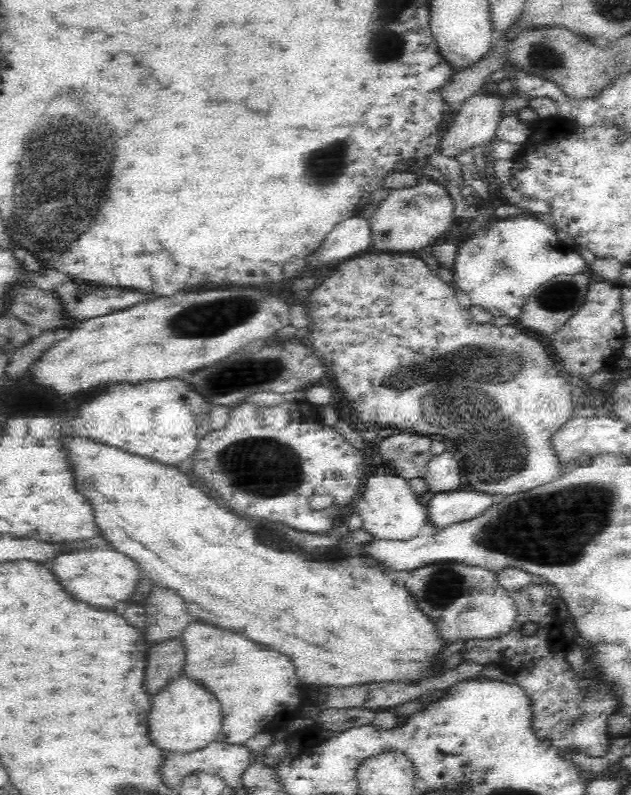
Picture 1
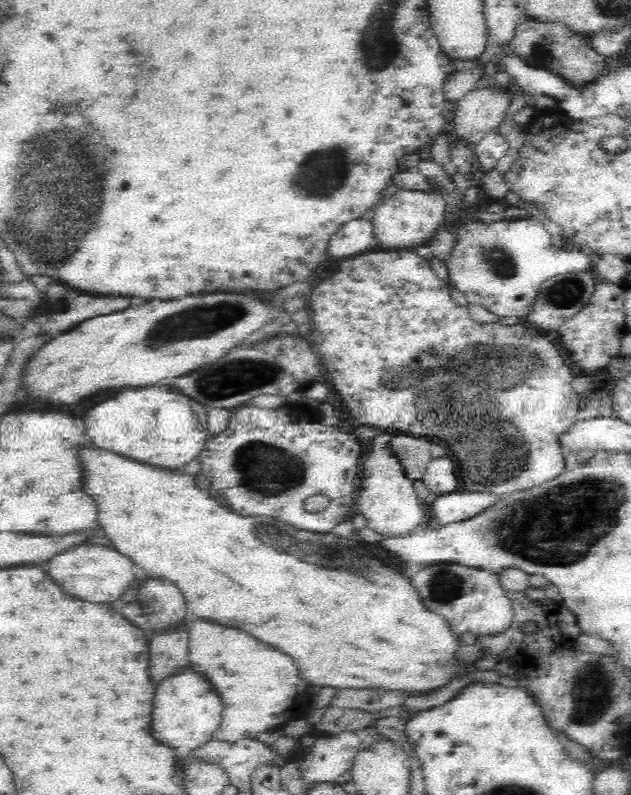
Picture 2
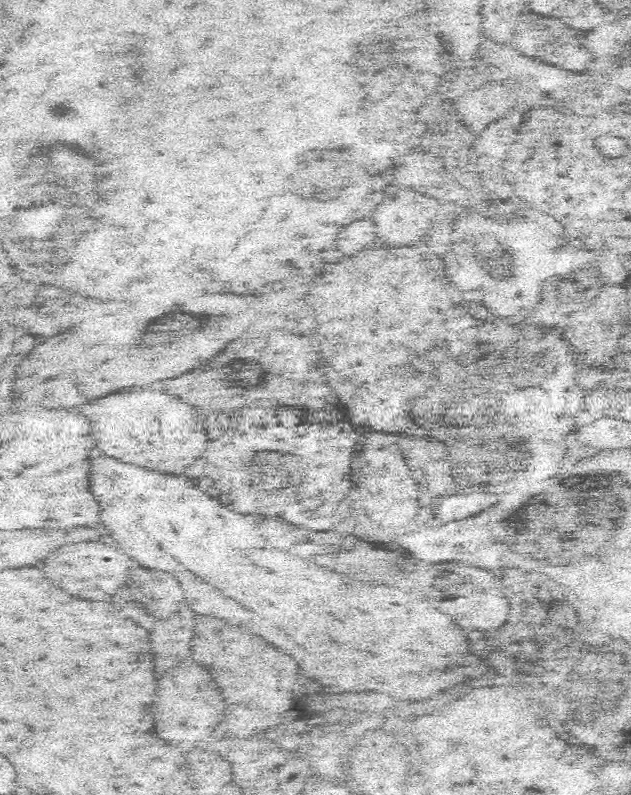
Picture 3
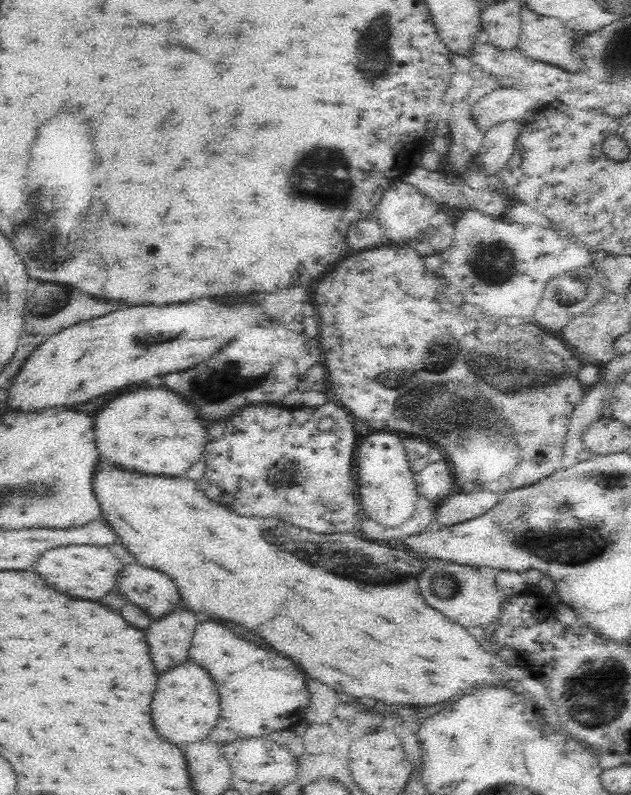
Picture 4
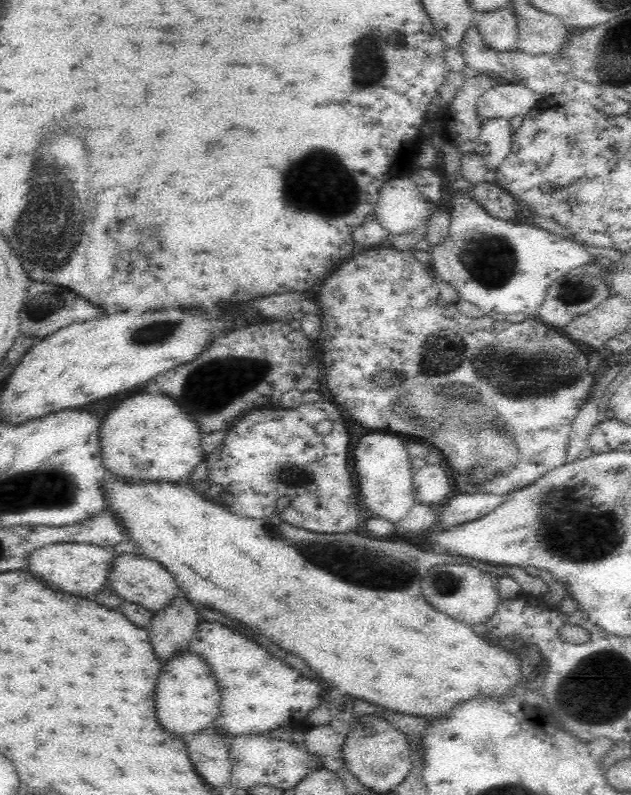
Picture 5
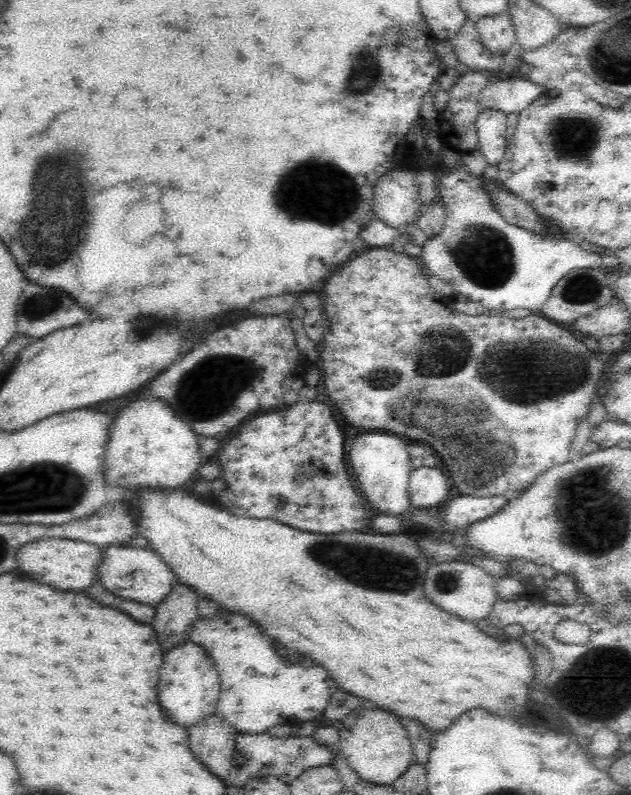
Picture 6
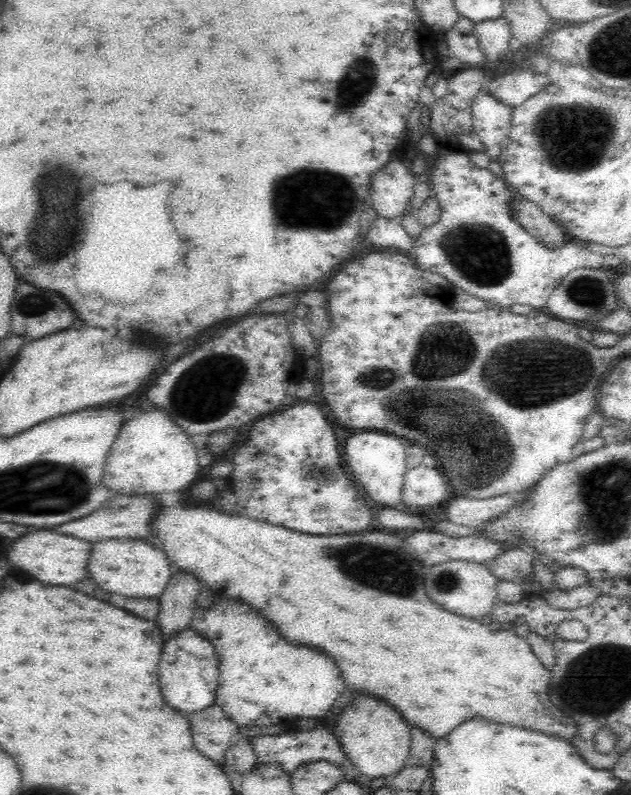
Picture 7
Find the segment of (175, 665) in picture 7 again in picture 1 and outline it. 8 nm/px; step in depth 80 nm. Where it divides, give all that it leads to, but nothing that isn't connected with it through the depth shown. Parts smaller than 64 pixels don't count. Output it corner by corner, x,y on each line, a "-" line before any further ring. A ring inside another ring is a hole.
180,676
170,680
152,700
152,712
148,714
148,730
150,738
156,746
164,746
164,750
178,750
178,753
191,753
200,750
209,742
216,741
222,726
222,710
216,695
206,689
200,681
188,676

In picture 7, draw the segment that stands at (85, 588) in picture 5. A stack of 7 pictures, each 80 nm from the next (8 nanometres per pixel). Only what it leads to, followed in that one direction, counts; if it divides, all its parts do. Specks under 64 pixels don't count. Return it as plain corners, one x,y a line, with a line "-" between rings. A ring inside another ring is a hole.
38,530
18,538
8,550
8,562
14,568
32,574
32,578
52,584
52,586
72,586
88,578
88,558
90,558
91,543
80,538
70,538
66,534
54,534
48,530

